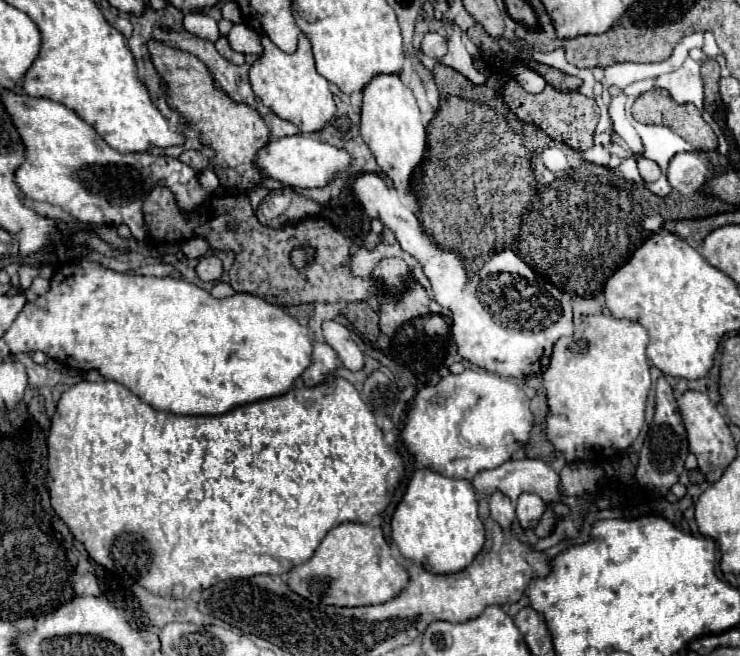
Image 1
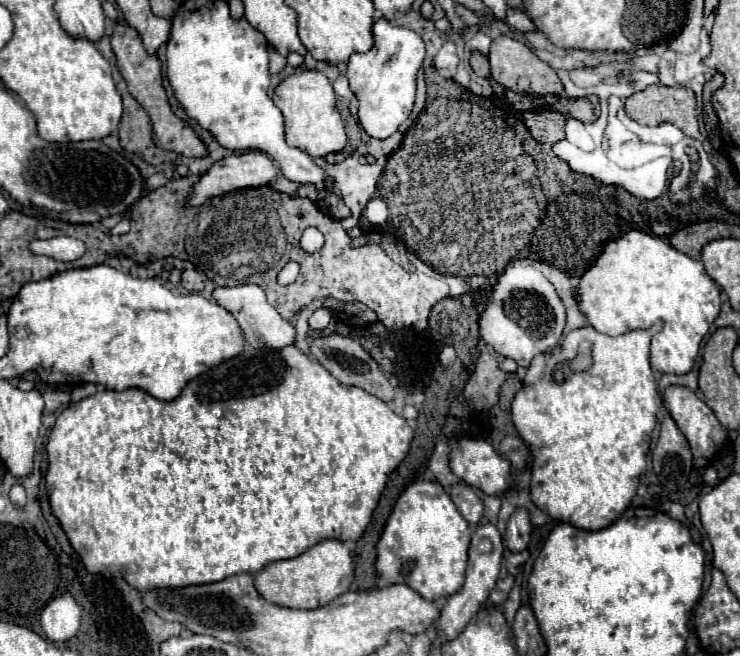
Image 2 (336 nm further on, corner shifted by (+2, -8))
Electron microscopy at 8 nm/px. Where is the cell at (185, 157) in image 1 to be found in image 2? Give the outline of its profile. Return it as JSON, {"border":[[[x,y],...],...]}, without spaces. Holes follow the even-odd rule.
{"border":[[[125,81],[117,83],[117,91],[123,95],[123,105],[125,105],[125,115],[119,131],[121,147],[131,153],[139,153],[151,165],[163,165],[175,161],[177,155],[173,151],[163,151],[153,143],[151,119],[147,117],[145,109],[129,95]]]}

